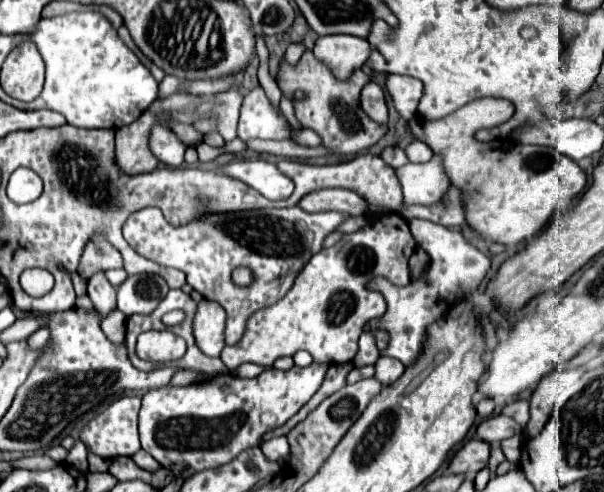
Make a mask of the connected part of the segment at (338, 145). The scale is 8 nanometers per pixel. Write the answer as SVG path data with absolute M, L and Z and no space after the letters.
M308 50L308 52L302 54L296 68L288 66L286 60L282 60L278 74L280 74L278 86L290 98L292 98L294 90L304 90L306 92L306 100L294 102L296 118L300 120L302 126L312 128L322 138L322 144L328 146L332 152L336 152L336 154L356 154L360 150L366 150L366 148L374 146L382 136L388 134L386 124L374 122L360 108L360 92L370 82L370 78L362 70L354 70L354 74L348 82L340 82L340 80L334 78L332 70L326 64L322 64Z

